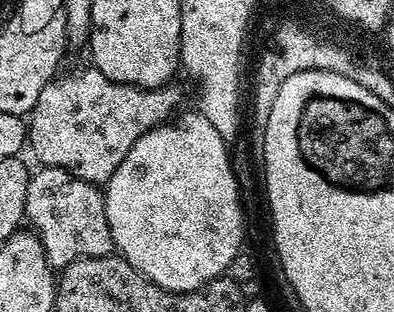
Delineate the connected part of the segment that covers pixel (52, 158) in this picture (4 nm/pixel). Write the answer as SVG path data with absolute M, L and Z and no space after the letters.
M95 68L80 70L77 74L57 76L42 88L42 96L38 96L38 104L34 104L32 113L27 115L27 145L32 146L40 166L57 166L69 170L76 178L86 182L107 184L110 176L126 160L126 152L134 148L134 144L147 130L152 130L173 117L176 105L180 102L180 90L176 84L161 86L159 90L143 90L141 86L127 86L121 82L102 76Z

